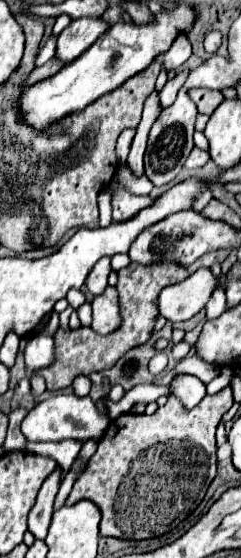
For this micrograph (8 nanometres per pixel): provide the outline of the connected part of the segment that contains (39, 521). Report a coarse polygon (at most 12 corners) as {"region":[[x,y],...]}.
{"region":[[63,469],[43,481],[37,503],[29,513],[29,531],[35,539],[47,535],[53,501]]}

